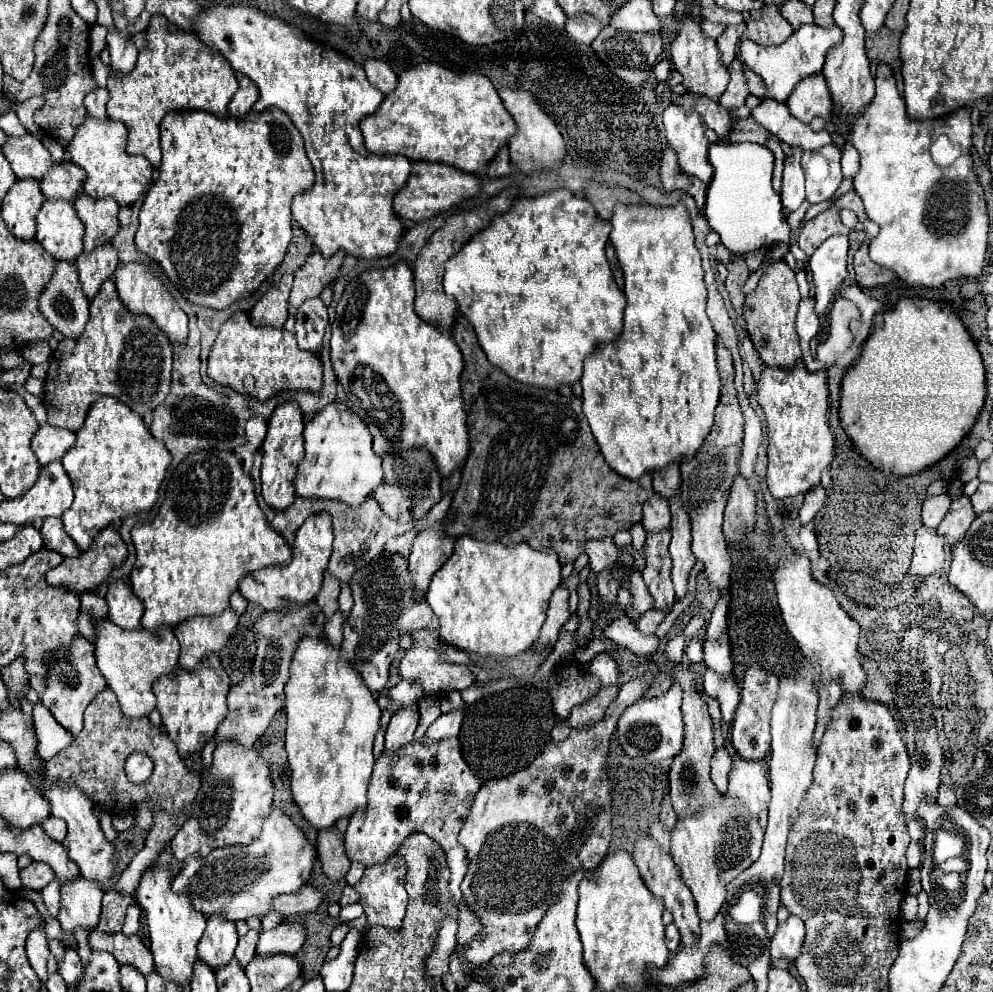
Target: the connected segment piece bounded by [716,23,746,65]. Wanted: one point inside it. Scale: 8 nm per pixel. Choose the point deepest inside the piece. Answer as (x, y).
(727, 42)

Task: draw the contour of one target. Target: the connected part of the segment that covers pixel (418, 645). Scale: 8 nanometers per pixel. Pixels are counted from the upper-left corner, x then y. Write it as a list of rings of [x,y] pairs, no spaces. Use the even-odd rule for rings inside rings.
[[[420,631],[420,633],[412,633],[412,639],[414,639],[414,647],[410,651],[406,651],[404,659],[398,665],[398,673],[406,681],[420,681],[428,697],[440,697],[452,689],[466,689],[476,681],[476,677],[472,675],[472,671],[466,665],[454,665],[454,663],[448,663],[442,657],[438,657],[436,645],[440,643],[440,639],[436,637],[436,633]]]

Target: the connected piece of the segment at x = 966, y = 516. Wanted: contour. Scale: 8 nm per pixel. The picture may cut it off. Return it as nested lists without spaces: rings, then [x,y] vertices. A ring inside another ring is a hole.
[[[962,495],[962,497],[952,501],[950,511],[942,519],[942,523],[938,525],[938,533],[944,535],[946,541],[952,545],[952,543],[956,543],[958,539],[962,539],[966,535],[966,531],[970,529],[974,519],[976,519],[976,513],[972,509],[970,497]]]

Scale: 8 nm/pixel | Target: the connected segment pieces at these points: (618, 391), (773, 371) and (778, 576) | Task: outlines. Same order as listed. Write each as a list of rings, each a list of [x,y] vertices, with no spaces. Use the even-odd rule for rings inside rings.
[[[648,203],[614,207],[610,241],[624,271],[626,309],[622,333],[608,343],[600,343],[584,359],[582,399],[584,415],[606,463],[628,479],[638,479],[644,471],[660,469],[672,461],[690,459],[706,439],[720,395],[716,367],[716,331],[706,315],[706,285],[700,253],[694,247],[694,233],[684,203],[654,207]]]
[[[802,361],[792,369],[764,367],[756,393],[768,427],[766,483],[774,499],[806,493],[820,483],[820,473],[834,457],[834,435],[828,425],[828,385],[824,371],[806,371]]]
[[[784,545],[782,557],[778,559],[778,565],[774,569],[774,585],[782,619],[790,635],[798,641],[804,655],[814,657],[820,663],[818,687],[828,681],[838,681],[844,687],[844,693],[860,695],[866,679],[858,661],[860,625],[848,617],[848,613],[838,605],[836,597],[826,585],[816,583],[810,559],[804,559],[790,545]]]

